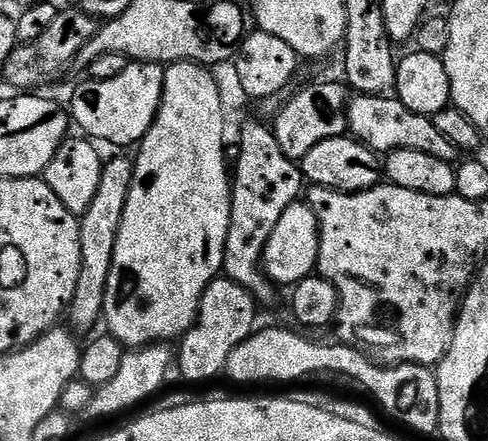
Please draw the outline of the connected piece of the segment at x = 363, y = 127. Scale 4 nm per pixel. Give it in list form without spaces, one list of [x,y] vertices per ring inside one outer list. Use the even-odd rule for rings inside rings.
[[[358,94],[351,97],[346,104],[346,129],[355,142],[361,142],[379,156],[412,148],[412,152],[424,152],[451,164],[460,158],[459,150],[437,130],[431,115],[412,112],[412,108],[405,106],[397,96]]]

